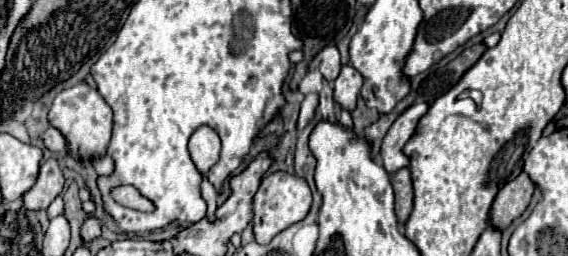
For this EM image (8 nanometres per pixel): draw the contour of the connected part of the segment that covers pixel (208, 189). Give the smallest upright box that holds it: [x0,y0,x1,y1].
[201,181,217,221]

